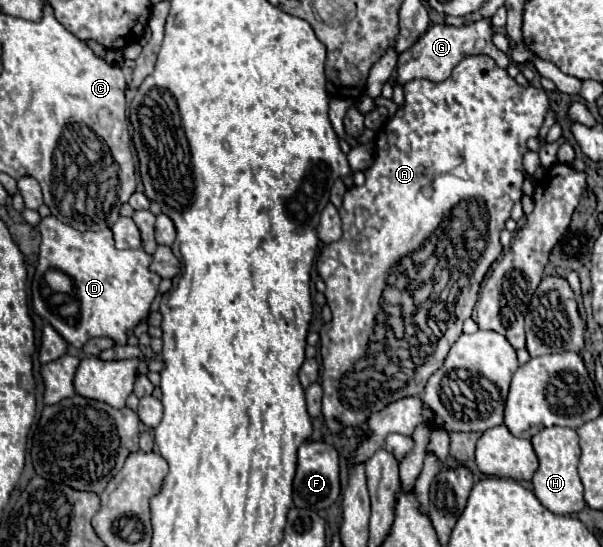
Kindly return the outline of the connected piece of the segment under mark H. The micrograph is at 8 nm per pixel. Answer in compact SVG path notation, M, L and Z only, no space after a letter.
M546 427L538 435L532 437L534 451L538 455L540 467L536 469L532 477L532 487L536 499L552 513L558 515L570 515L578 513L586 507L582 497L582 481L578 477L578 459L580 459L580 447L578 447L578 433L568 427Z

